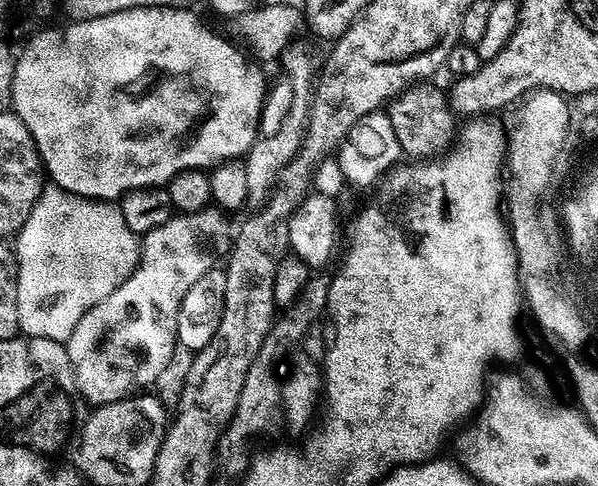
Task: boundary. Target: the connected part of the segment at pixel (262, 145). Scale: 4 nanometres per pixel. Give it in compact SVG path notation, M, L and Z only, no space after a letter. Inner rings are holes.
M300 51L297 55L291 55L289 54L283 60L284 67L288 70L288 83L292 86L292 96L288 99L288 108L285 109L280 124L269 135L261 134L257 137L243 160L247 188L249 189L248 203L252 205L254 203L256 203L255 205L263 204L264 200L272 194L272 186L276 184L276 176L298 153L304 135L308 131L314 84L318 79L318 59L316 63L315 57L308 51Z

